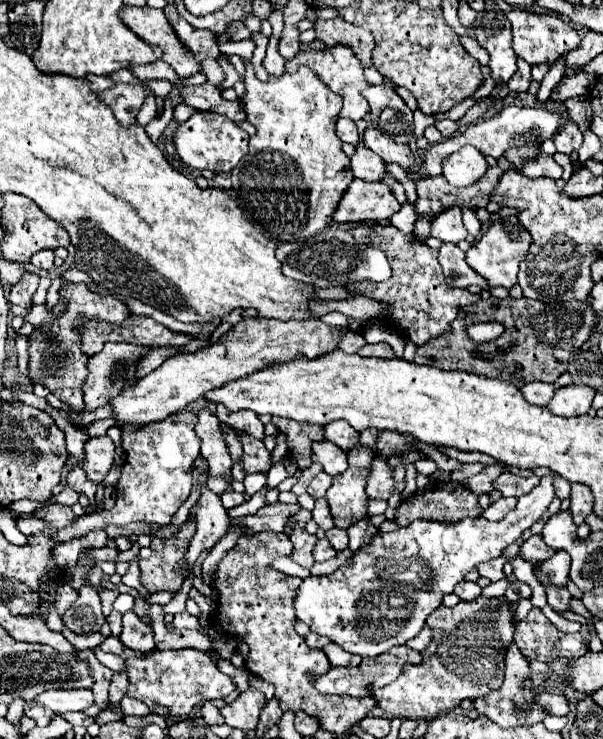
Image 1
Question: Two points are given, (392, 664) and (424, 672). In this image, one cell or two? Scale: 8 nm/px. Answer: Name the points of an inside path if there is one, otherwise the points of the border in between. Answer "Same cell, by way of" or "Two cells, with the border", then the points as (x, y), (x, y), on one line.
Two cells, with the border (374, 697), (374, 694), (380, 688), (398, 679), (406, 664), (419, 663), (421, 661), (421, 652)

